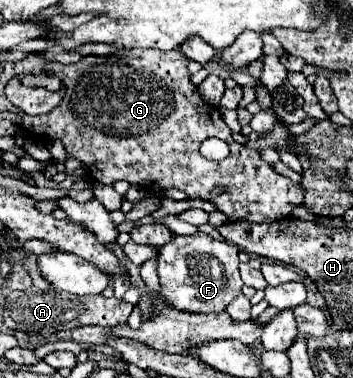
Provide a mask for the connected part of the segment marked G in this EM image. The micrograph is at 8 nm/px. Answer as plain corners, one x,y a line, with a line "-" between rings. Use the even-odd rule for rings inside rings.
120,50
110,56
86,56
78,60
78,64
48,64
48,70
60,74
60,80
66,88
60,104
42,116
22,114
22,130
28,136
36,136
42,140
62,140
68,158
80,160
94,182
114,184
116,180
126,180
140,190
150,190
148,194
156,194
158,190
176,188
186,192
190,198
210,200
210,192
214,186
228,188
226,194
214,198
214,206
228,220
248,220
248,222
272,222
290,218
292,210
304,202
302,184
294,184
292,180
274,172
274,168
260,158
260,152
248,150
242,144
232,140
230,128
224,124
220,110
206,104
198,94
196,86
190,82
188,60
178,52
160,52
160,50
-
206,138
220,138
230,146
230,158
222,162
212,162
200,156
198,148

